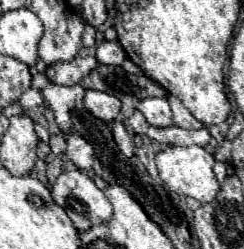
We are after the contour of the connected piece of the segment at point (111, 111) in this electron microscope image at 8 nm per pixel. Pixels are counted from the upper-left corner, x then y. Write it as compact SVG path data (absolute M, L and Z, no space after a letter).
M88 90L84 96L84 106L100 120L104 122L114 122L120 116L120 106L122 102L106 92L98 92L98 90Z

